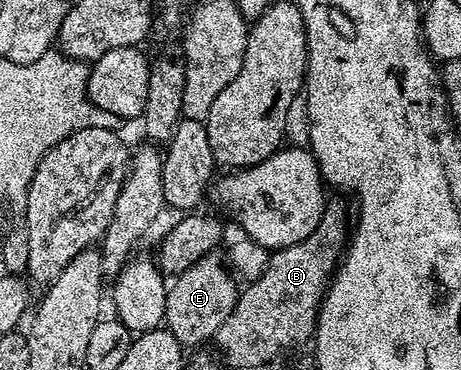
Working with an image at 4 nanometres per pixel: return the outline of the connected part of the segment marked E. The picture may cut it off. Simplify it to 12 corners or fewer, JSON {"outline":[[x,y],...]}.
{"outline":[[212,251],[167,285],[164,324],[185,349],[234,310],[237,277]]}

